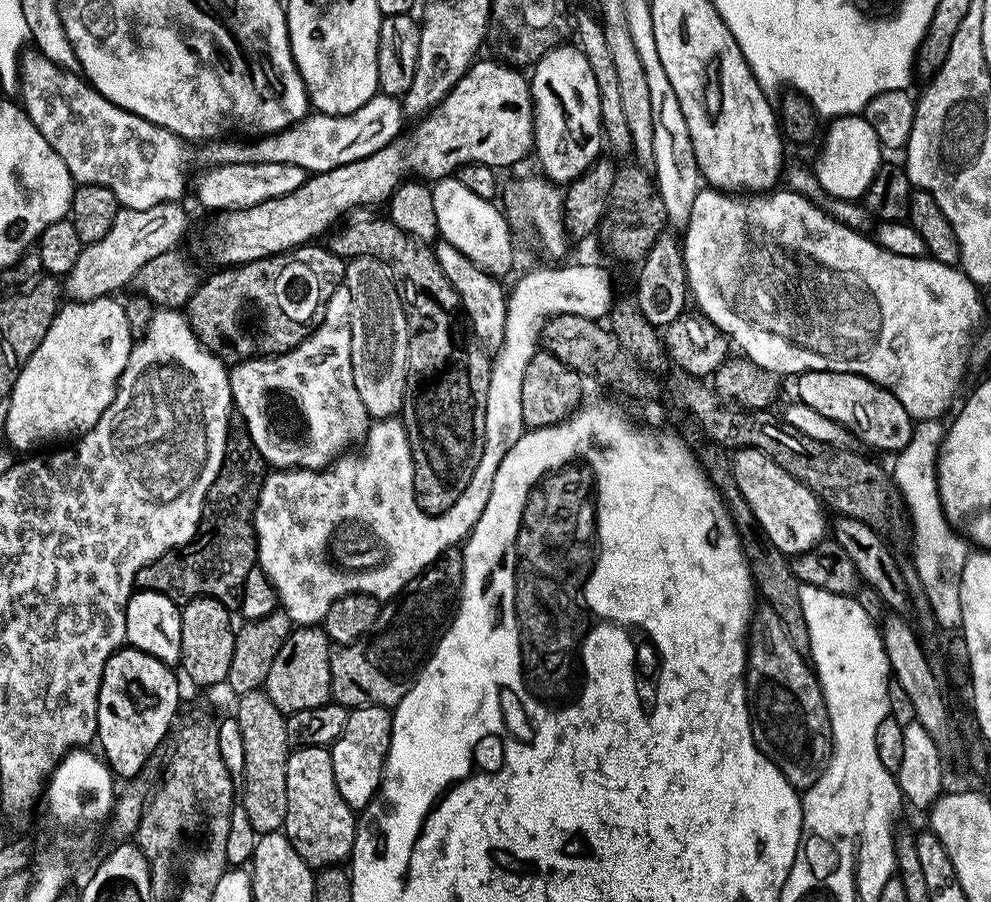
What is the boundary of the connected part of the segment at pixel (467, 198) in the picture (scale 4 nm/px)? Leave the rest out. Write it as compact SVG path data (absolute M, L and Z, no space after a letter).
M445 178L435 181L431 185L432 197L434 198L434 214L438 217L438 230L443 243L454 246L454 250L462 250L470 262L474 262L482 270L489 272L491 276L503 277L503 272L508 272L512 268L512 239L514 233L508 227L508 218L503 211L493 201L486 198L478 198L478 194L466 190L462 182L455 178Z

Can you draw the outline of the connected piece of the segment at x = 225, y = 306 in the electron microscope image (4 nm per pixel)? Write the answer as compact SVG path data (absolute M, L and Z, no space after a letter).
M309 242L279 256L263 256L249 264L224 266L205 279L186 305L186 315L204 346L225 362L239 362L289 352L324 320L324 308L334 290L344 282L345 261L326 246Z

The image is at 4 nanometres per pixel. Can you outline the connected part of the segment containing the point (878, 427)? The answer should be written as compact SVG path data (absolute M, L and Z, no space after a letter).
M802 372L795 377L799 403L826 414L834 422L848 429L857 441L868 448L877 448L880 452L895 454L901 452L910 442L912 416L906 414L906 406L894 398L885 388L853 372Z

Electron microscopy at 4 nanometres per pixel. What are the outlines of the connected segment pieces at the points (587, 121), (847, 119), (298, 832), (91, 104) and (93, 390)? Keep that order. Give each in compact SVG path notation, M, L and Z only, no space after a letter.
M568 47L550 50L531 69L532 76L530 72L536 113L534 156L544 167L543 175L560 186L577 180L602 152L598 82L594 82L594 70L590 70L590 62L586 62L579 47Z
M864 115L837 116L831 121L828 133L824 136L824 145L820 148L820 161L814 164L818 182L825 197L833 200L859 201L868 193L874 174L878 174L882 163L882 149L874 126Z
M300 746L289 751L286 762L286 822L283 833L313 870L340 866L351 857L357 813L338 794L332 754L324 746Z
M37 50L25 51L20 57L18 96L21 96L19 99L30 122L34 122L42 138L46 138L46 142L54 146L62 162L66 162L77 185L106 186L114 190L114 198L118 198L121 206L134 210L150 210L150 206L171 204L181 199L184 183L188 180L188 163L192 160L192 152L188 149L191 147L181 136L176 136L162 126L154 126L154 122L146 122L146 118L130 110L114 106L114 102L98 94L96 89L75 71L58 67Z
M100 296L91 301L90 308L93 308L92 320L68 320L67 311L57 312L38 350L34 350L34 354L30 354L30 358L20 367L6 401L8 409L4 412L4 436L10 447L24 452L20 454L31 453L35 444L48 444L51 440L64 442L67 436L83 436L96 425L98 418L102 418L106 406L110 406L114 398L116 384L130 358L134 341L120 300L116 301L112 296Z

